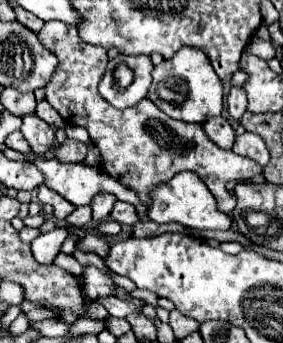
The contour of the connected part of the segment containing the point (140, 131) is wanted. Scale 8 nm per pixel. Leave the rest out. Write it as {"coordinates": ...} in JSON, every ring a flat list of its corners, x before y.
{"coordinates":[[45,22,43,30,39,32,39,40,45,44,45,48,49,48,57,58,59,64,53,72,53,78,49,80,49,84,45,86,47,92,47,100,49,104,63,116,63,120,67,124,77,124,87,128,91,142,99,148,101,152,101,170,105,174,109,174,111,178,115,178,117,182,121,182,123,186,131,188,139,200,143,202,143,206,151,204,151,192,169,182,177,172,183,170,191,170,195,174,199,174,199,178,207,184,207,188,211,190,211,194,217,198,219,210,225,214,231,214,235,208,235,196,231,196,225,188,227,182,231,180,243,180,243,178,253,178,257,174,263,172,263,168,259,164,253,164,253,160,237,156,233,150,221,150,217,148,203,132,201,124,189,124,189,122,181,122,181,120,173,120,169,116,165,116,165,112,161,112,151,100,141,100,137,106,133,108,125,108,125,110,117,110,113,108,99,92,97,92,97,84,103,76,105,64,107,64,107,50,101,46,91,46,87,42,83,42,77,36,77,28,71,24,61,24,61,22]]}

